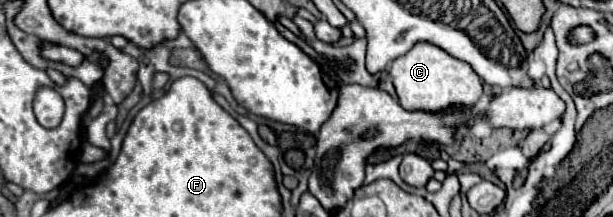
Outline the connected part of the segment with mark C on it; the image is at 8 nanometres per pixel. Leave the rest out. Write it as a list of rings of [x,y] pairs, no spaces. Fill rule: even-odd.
[[[424,41],[416,43],[406,55],[394,59],[388,73],[392,75],[400,105],[410,111],[444,111],[456,103],[474,107],[482,95],[482,81],[468,63]]]

